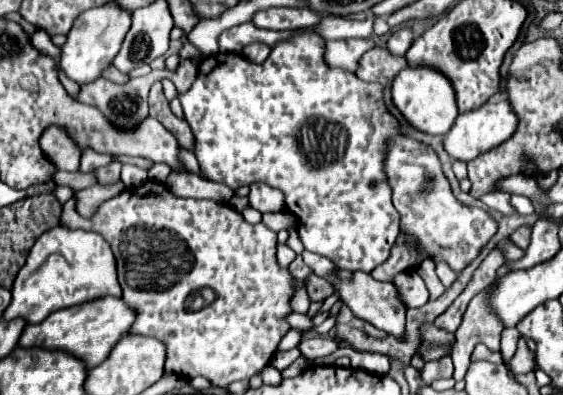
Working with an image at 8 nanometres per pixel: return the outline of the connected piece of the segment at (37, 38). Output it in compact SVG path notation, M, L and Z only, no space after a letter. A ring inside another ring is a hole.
M35 29L35 33L31 35L31 41L35 41L39 51L43 51L47 55L55 55L55 59L59 59L59 47L55 47L51 43L51 37L49 37L49 33L45 29Z

